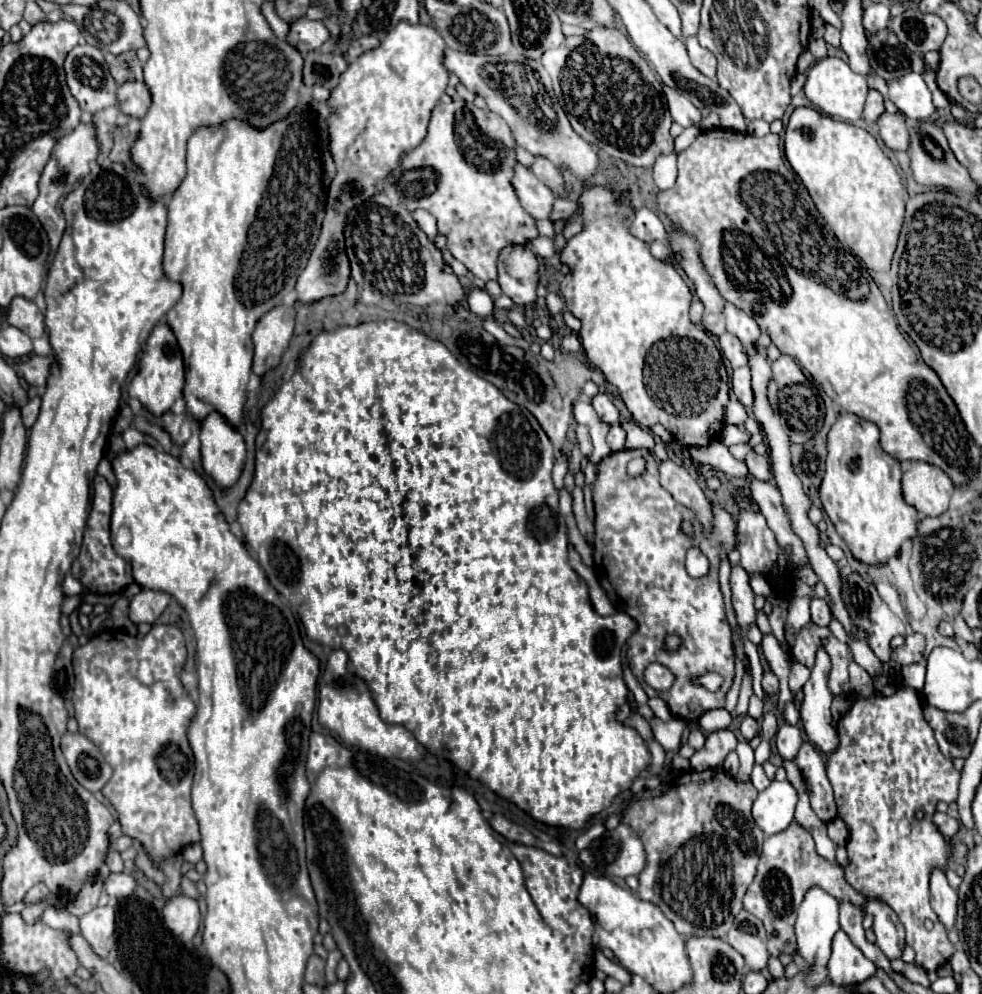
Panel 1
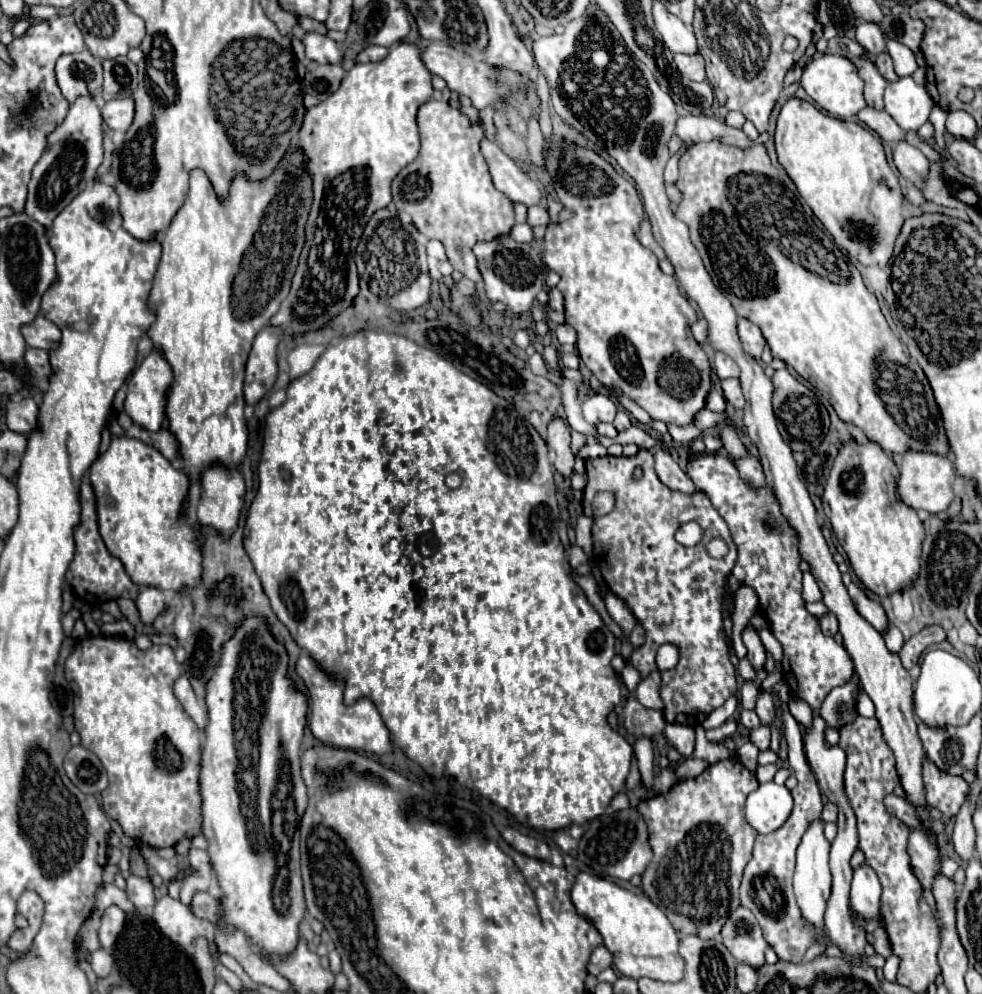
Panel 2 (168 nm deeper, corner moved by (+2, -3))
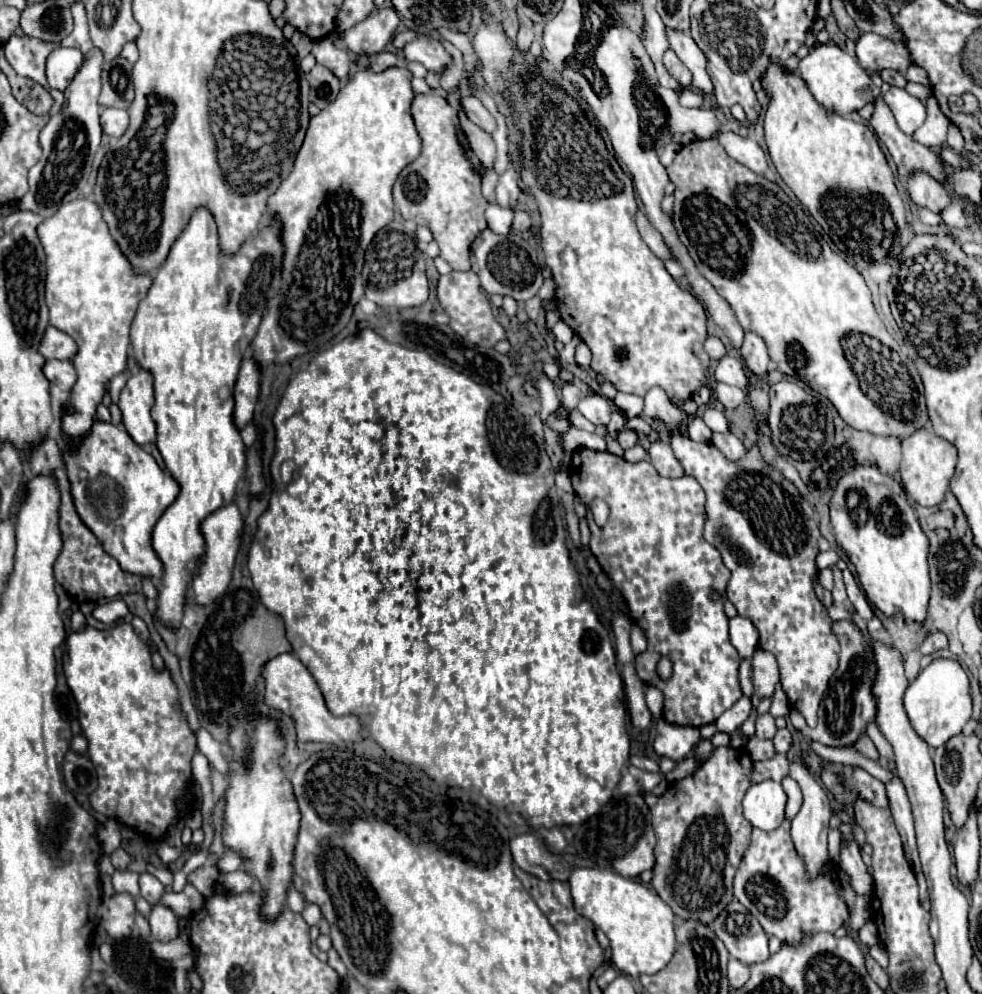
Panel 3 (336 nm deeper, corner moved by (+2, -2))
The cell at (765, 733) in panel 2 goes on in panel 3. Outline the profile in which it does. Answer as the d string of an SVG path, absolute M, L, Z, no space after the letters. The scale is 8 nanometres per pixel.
M750 736L748 738L748 744L746 744L748 752L750 752L750 758L752 762L758 762L758 760L768 760L774 756L774 746L772 746L772 740L760 740L758 736Z

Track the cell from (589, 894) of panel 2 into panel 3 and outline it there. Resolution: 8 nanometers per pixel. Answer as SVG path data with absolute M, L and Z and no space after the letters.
M574 868L570 888L576 912L608 936L612 962L622 974L638 978L642 974L656 974L668 966L676 948L674 914L652 888L612 870L596 868Z

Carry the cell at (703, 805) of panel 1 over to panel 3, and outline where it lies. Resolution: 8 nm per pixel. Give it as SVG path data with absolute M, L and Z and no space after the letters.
M716 748L714 752L712 752L712 756L710 756L710 760L708 762L704 762L704 764L700 764L700 768L692 774L692 776L686 776L684 780L678 780L678 782L674 782L674 784L670 784L668 786L668 790L658 798L658 802L656 802L656 806L652 806L650 808L650 814L652 814L652 826L654 826L654 832L656 832L656 848L654 848L654 856L656 856L656 864L654 864L654 868L652 868L652 888L656 890L656 894L672 908L672 912L684 922L684 920L698 920L698 922L702 922L702 924L712 924L716 918L718 918L718 914L732 902L732 898L734 898L734 894L732 894L732 882L734 882L734 874L736 874L736 870L738 870L738 866L740 866L740 862L742 862L742 856L744 856L744 852L746 852L746 848L748 848L748 844L750 844L750 834L752 834L752 824L742 816L742 798L744 798L744 794L746 794L746 790L752 786L752 778L750 778L750 774L752 774L752 760L750 760L750 756L748 756L748 752L742 748L742 750L736 750L736 748Z

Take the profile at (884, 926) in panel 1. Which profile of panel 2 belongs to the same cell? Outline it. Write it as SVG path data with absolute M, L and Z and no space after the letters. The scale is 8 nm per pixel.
M862 863L860 867L854 869L854 879L852 879L852 891L850 891L850 901L852 907L868 921L872 917L878 917L882 921L880 915L880 881L878 875L872 871L872 867L868 867L866 863Z

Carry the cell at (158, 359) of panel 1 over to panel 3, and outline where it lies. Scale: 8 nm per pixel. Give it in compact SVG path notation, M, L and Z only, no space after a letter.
M140 368L132 374L120 394L122 422L136 444L144 446L156 440L156 424L150 416L154 406L154 378L148 370Z

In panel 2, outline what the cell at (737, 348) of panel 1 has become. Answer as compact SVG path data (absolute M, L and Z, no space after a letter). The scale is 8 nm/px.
M716 353L716 359L714 359L714 371L720 379L730 379L730 377L738 377L740 375L740 369L736 367L736 363L724 355L724 353Z

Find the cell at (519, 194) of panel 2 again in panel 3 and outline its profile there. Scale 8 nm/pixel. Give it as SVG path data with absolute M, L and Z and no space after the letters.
M460 112L460 126L464 130L464 134L470 140L472 152L480 158L484 168L494 168L496 162L496 144L492 140L490 134L486 134L482 128L478 128L476 124L472 124L464 112Z

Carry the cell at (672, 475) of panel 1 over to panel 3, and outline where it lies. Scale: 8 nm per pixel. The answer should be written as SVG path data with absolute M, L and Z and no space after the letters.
M662 440L652 442L648 454L660 476L666 476L666 478L682 478L684 476L684 468L676 460L668 442L662 442Z

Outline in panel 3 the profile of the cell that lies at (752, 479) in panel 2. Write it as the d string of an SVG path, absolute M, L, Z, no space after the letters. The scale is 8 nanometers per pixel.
M714 434L712 436L712 444L732 462L738 462L746 456L746 446L742 444L740 438L736 438L734 434Z

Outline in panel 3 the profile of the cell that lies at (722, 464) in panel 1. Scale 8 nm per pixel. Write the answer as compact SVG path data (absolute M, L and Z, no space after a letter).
M692 416L692 418L688 418L686 424L688 424L688 436L694 442L710 442L712 440L712 430L704 424L702 418Z

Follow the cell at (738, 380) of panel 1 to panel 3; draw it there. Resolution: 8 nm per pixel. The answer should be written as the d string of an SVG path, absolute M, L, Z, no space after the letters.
M716 384L714 396L724 404L724 408L736 408L738 404L746 402L746 390L728 384Z

